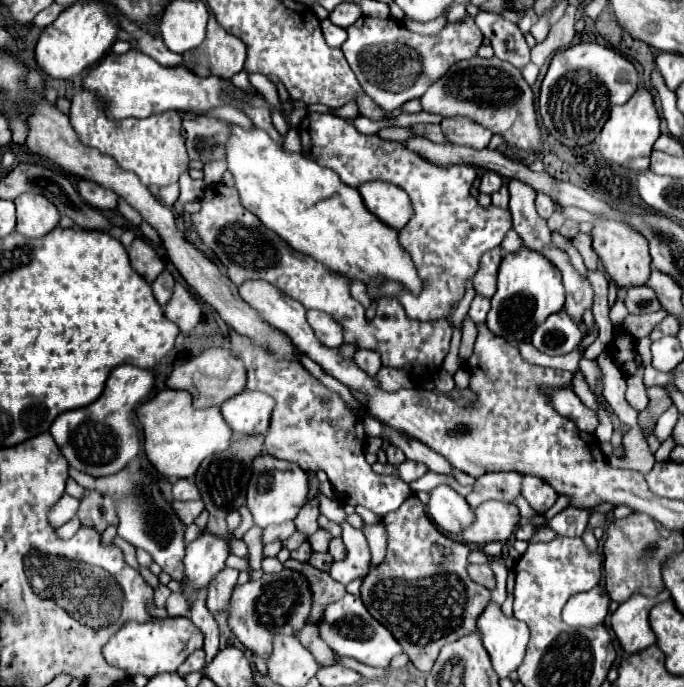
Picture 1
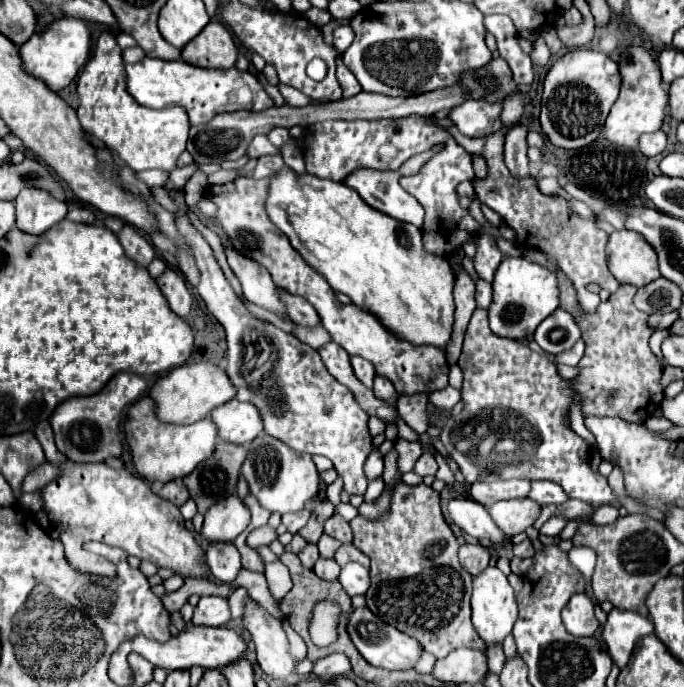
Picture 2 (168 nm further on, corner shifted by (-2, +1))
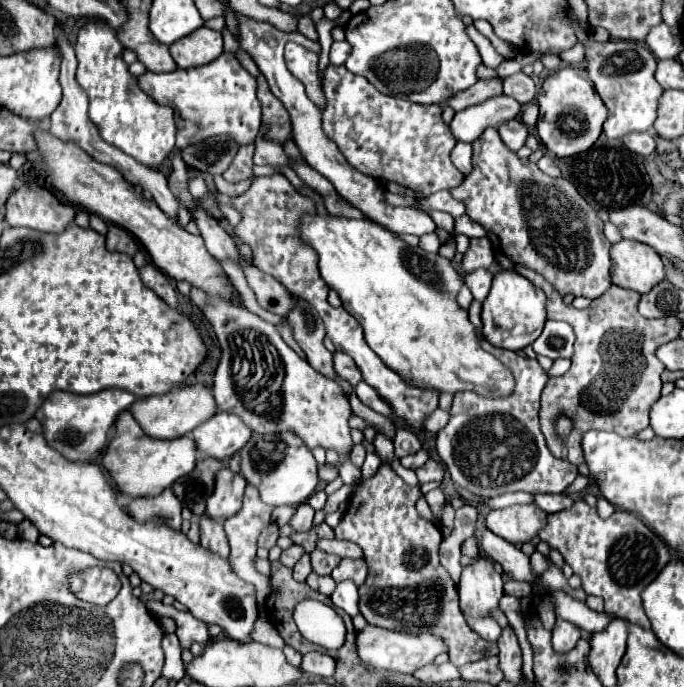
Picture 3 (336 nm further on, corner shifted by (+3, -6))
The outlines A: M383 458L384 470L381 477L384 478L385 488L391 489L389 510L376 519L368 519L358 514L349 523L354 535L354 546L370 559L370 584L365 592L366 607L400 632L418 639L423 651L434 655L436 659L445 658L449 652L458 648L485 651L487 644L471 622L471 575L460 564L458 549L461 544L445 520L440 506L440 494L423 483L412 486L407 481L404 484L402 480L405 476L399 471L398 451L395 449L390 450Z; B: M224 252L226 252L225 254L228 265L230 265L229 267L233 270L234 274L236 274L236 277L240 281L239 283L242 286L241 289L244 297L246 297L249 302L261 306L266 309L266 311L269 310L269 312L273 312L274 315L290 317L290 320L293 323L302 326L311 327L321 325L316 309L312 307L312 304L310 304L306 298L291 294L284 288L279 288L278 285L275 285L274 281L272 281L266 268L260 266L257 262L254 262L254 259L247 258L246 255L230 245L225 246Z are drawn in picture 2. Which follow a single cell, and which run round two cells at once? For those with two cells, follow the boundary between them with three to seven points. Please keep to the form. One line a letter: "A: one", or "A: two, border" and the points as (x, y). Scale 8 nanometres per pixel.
A: one
B: two, border (276, 285), (275, 289), (278, 299), (283, 304), (286, 315)

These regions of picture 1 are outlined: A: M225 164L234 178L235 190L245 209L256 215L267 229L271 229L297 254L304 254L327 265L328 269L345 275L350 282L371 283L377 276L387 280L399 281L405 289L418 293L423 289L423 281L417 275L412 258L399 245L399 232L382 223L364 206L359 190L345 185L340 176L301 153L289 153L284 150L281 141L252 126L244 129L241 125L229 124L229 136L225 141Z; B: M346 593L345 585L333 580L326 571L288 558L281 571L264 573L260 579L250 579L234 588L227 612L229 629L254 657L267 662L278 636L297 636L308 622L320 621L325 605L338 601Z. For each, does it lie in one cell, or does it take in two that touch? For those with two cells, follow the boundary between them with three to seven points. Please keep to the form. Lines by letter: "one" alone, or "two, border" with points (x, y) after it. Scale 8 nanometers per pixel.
A: one
B: two, border (283, 566), (299, 571), (309, 583), (312, 595), (309, 621)

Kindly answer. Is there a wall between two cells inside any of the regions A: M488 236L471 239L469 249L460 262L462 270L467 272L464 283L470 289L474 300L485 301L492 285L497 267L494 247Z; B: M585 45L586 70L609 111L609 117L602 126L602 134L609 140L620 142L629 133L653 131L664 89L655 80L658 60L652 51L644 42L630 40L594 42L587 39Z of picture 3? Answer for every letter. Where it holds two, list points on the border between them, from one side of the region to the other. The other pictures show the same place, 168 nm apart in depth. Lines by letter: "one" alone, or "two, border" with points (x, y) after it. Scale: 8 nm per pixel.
A: two, border (494, 271), (476, 268), (467, 272)
B: one

